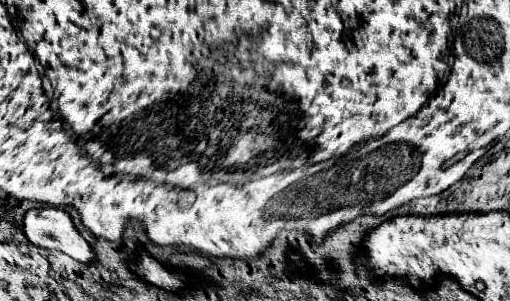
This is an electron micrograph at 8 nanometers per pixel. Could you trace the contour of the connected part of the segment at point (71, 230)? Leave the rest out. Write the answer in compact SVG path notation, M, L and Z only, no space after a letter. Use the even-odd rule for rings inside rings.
M31 208L25 214L23 230L29 242L41 248L53 248L69 254L77 262L91 264L93 248L79 234L73 218L63 208Z

